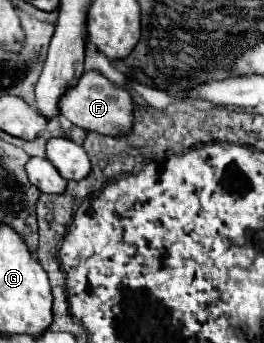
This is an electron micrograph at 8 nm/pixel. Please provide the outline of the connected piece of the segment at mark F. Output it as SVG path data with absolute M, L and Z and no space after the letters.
M97 71L83 73L77 87L69 89L69 93L61 99L61 115L67 117L73 125L77 125L85 131L113 135L113 137L127 135L133 129L133 121L135 121L133 109L135 109L135 105L133 105L131 95L123 87L113 85L109 79L105 79Z

